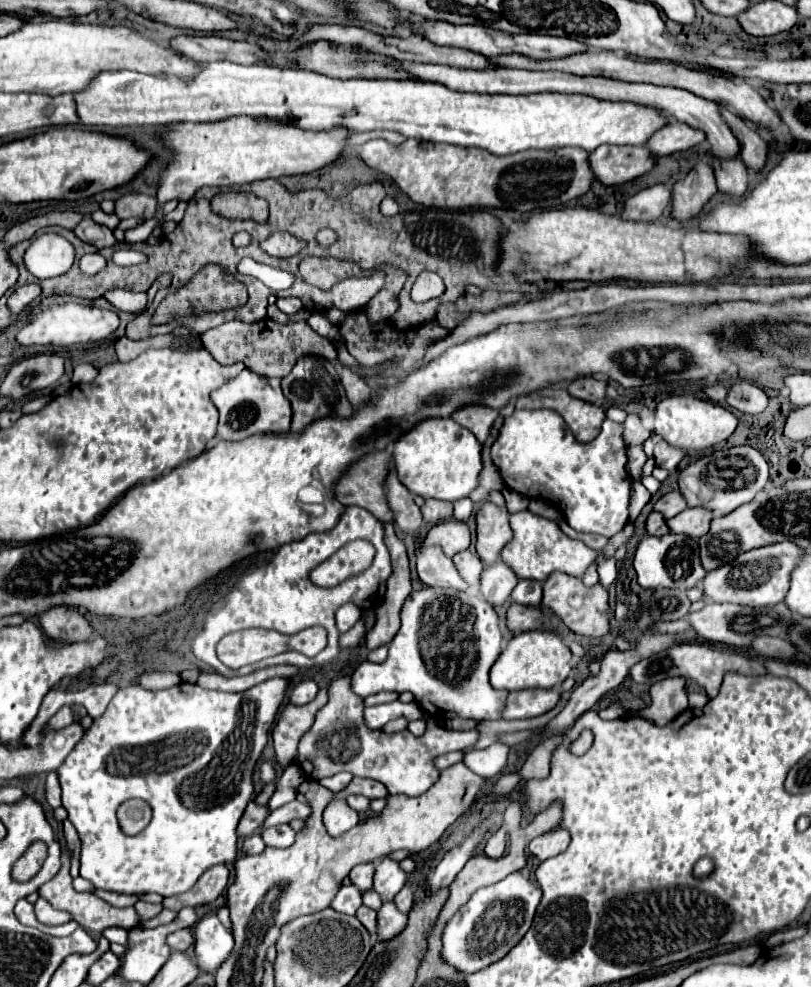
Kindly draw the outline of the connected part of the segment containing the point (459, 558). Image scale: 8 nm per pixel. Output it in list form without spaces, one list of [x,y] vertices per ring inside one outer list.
[[[465,549],[465,551],[459,551],[459,553],[453,555],[453,563],[455,563],[457,571],[461,573],[461,577],[469,585],[473,585],[473,587],[479,585],[479,577],[481,577],[481,571],[483,571],[483,563],[479,561],[477,555],[473,555],[471,551]]]

